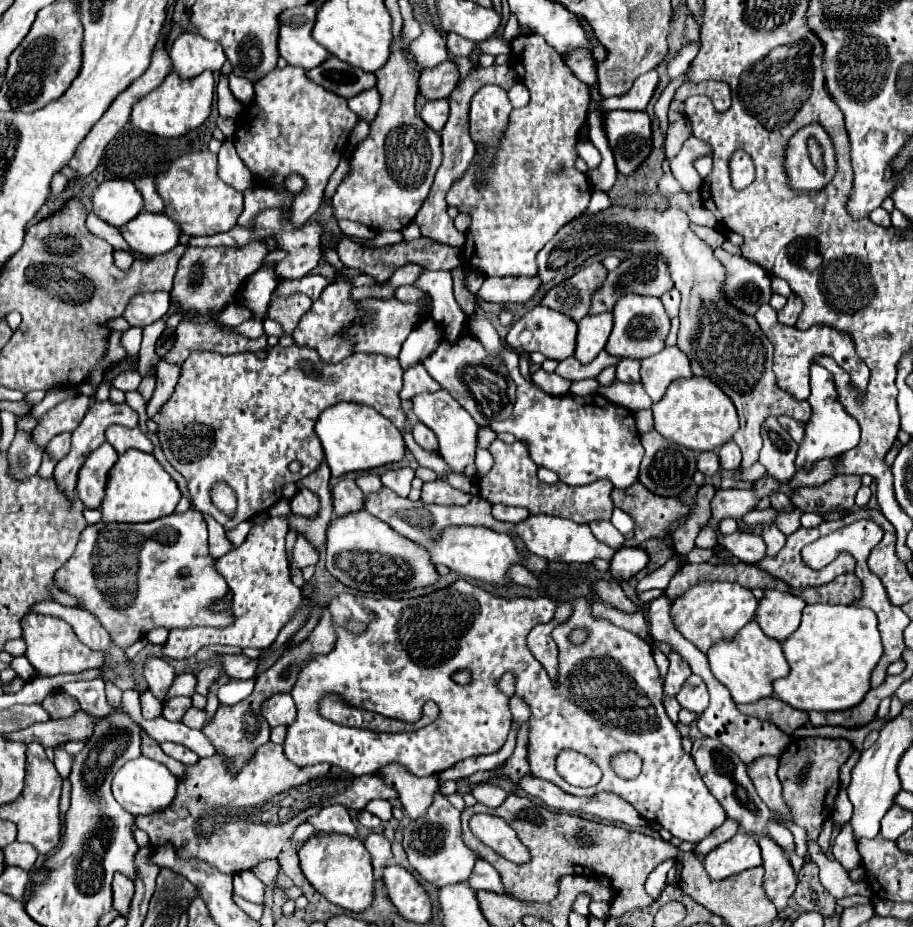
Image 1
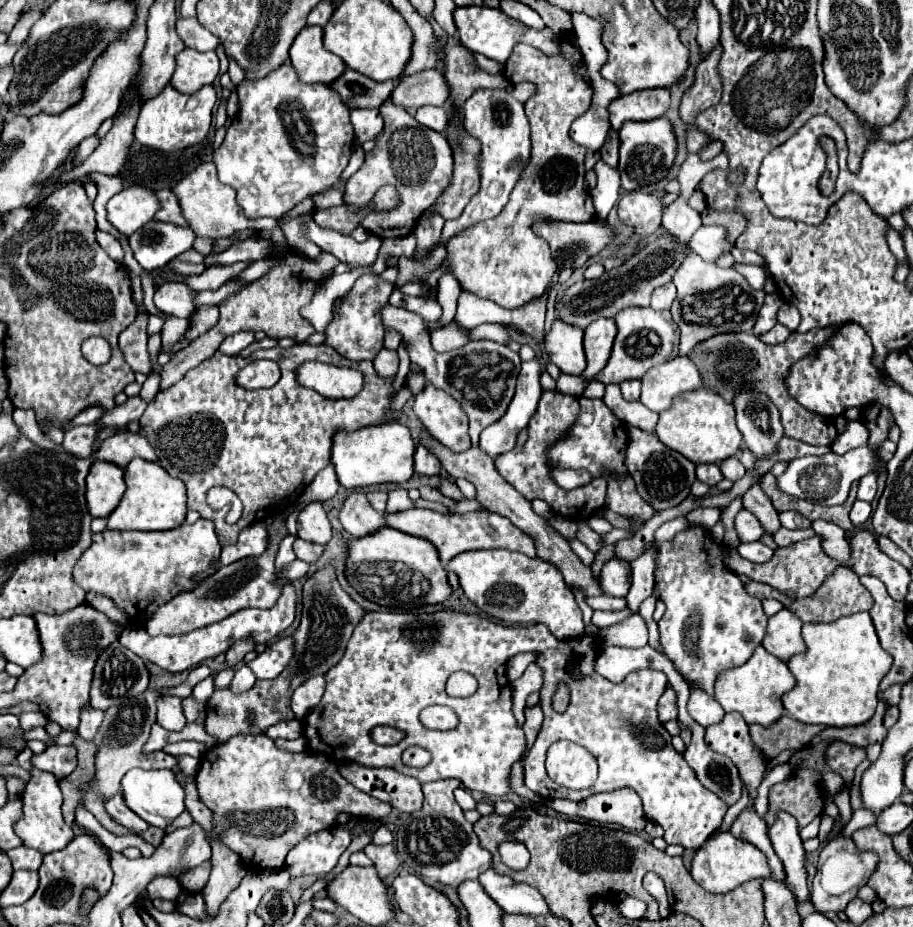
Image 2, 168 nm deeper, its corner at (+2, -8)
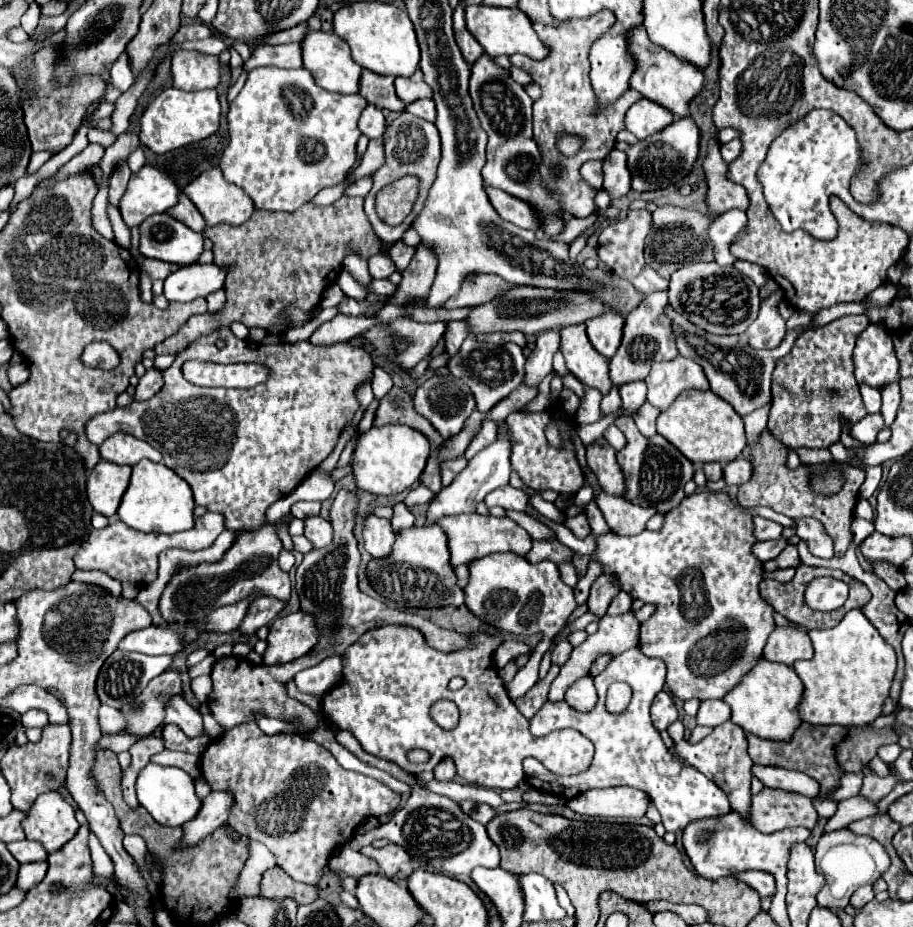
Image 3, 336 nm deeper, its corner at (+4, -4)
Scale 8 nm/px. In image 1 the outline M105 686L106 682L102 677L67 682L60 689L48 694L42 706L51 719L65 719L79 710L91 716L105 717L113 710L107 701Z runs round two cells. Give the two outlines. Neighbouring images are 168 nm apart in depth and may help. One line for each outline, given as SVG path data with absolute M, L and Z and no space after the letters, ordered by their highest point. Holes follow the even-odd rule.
M101 677L94 680L67 682L61 686L60 690L76 698L83 712L91 716L105 717L113 710L112 705L107 701L105 686L106 682Z
M60 689L48 694L42 706L51 719L65 719L81 710L78 700Z

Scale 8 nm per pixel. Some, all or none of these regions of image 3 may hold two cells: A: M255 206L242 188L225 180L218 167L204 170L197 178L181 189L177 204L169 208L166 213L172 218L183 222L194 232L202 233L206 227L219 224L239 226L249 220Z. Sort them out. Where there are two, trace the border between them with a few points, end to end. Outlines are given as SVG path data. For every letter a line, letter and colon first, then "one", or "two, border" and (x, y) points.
A: two, border (181, 192), (186, 195), (203, 217), (206, 226)

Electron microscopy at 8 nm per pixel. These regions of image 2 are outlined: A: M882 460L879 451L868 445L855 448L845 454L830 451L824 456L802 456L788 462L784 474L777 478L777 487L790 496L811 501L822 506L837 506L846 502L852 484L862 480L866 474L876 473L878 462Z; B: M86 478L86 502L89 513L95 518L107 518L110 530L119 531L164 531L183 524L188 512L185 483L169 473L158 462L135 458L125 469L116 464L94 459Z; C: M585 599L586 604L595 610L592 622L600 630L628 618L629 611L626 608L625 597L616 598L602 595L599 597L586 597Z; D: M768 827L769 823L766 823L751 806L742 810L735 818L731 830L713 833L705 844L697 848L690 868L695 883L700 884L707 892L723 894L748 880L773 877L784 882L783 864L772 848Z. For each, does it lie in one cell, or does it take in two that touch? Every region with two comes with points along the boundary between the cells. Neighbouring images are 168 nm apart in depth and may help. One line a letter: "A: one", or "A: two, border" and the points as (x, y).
A: one
B: two, border (124, 469), (123, 476), (126, 488), (107, 518)
C: two, border (625, 608), (620, 610), (597, 609), (595, 611)
D: two, border (730, 830), (736, 837), (746, 839), (763, 852), (772, 876)

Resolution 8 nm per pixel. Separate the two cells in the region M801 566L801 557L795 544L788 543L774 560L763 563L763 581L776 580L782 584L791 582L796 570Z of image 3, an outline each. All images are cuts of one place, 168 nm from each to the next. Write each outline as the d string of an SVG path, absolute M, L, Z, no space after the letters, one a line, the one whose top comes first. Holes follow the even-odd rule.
M791 543L787 544L785 549L777 555L777 558L763 563L764 570L769 572L783 568L799 569L799 566L801 566L801 557L799 556L798 548L795 544Z
M783 568L776 571L774 570L773 572L764 570L762 579L763 581L776 580L778 582L781 582L782 584L783 583L785 584L793 580L792 578L795 576L796 570L797 570L796 568L786 568L786 569Z

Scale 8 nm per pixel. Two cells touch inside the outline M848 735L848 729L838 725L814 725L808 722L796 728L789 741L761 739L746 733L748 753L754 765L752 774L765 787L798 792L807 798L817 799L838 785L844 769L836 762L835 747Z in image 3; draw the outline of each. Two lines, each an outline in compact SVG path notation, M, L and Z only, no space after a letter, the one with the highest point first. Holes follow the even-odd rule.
M802 722L789 741L761 739L750 733L746 733L746 738L748 753L754 765L773 765L812 776L820 785L820 795L825 795L838 785L840 777L844 774L844 769L836 762L835 747L845 735L848 735L848 729L838 725L814 725Z
M753 765L752 774L765 787L798 792L807 798L817 799L820 795L820 785L812 776L773 765Z

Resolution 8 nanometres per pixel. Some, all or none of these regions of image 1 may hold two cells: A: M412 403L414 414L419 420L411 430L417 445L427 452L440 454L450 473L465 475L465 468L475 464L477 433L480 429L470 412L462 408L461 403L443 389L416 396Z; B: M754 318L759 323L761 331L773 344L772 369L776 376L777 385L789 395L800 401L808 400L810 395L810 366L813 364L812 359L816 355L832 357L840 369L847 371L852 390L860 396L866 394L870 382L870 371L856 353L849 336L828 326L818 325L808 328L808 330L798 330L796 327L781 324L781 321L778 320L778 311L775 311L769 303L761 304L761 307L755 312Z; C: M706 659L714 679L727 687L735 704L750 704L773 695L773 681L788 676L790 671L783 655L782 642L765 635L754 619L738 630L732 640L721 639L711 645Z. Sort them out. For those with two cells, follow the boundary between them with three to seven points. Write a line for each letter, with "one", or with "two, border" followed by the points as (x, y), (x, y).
A: two, border (419, 421), (435, 436), (438, 452)
B: one
C: one

